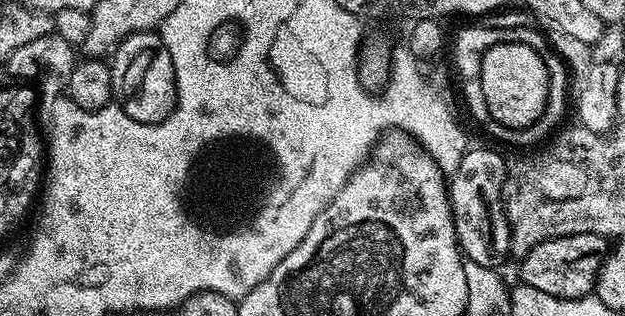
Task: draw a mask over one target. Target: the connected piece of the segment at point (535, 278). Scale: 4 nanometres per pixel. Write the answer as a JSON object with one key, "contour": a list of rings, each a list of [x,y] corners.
{"contour":[[[586,233],[536,243],[532,251],[521,254],[522,266],[518,269],[519,275],[522,276],[519,277],[521,284],[536,287],[536,291],[544,291],[544,295],[556,295],[560,299],[589,298],[598,277],[602,245],[603,238]]]}

